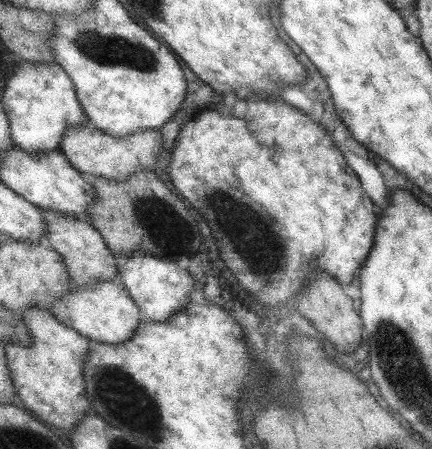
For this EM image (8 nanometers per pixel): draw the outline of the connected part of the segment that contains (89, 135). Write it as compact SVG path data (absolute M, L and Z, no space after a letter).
M87 125L77 129L68 129L61 152L68 157L73 166L83 173L105 179L123 180L138 171L153 169L159 163L161 149L163 149L163 135L159 130L148 129L129 137L115 137L104 133L99 128Z

